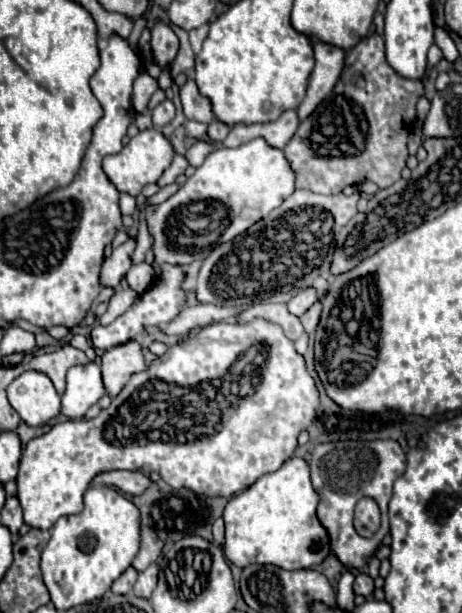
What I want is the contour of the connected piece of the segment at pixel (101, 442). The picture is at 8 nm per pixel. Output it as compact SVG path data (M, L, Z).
M256 318L256 320L246 322L246 324L240 324L240 322L234 322L234 324L228 324L228 322L208 324L208 326L200 328L196 332L196 336L192 336L192 338L180 342L180 344L170 346L168 352L164 356L156 358L146 370L134 374L130 378L130 382L124 386L124 390L112 400L110 408L102 410L94 420L66 420L66 422L60 422L60 424L52 426L48 434L36 436L26 444L26 448L22 452L22 460L20 460L20 472L18 472L18 478L16 478L16 482L18 482L18 494L16 496L18 496L20 506L24 510L24 522L30 528L50 530L60 516L80 514L82 506L84 506L82 496L90 486L90 478L94 478L94 474L104 472L104 470L140 470L144 474L158 472L160 478L168 486L172 486L174 490L186 488L186 490L192 490L192 492L204 494L204 496L230 498L230 496L246 490L248 486L252 486L262 474L276 472L294 454L294 450L298 446L298 434L304 432L316 420L318 402L320 402L318 400L318 388L316 388L316 382L310 376L310 372L306 370L304 356L296 352L294 342L284 334L284 330L278 324L272 324L272 322L264 320L264 318Z

